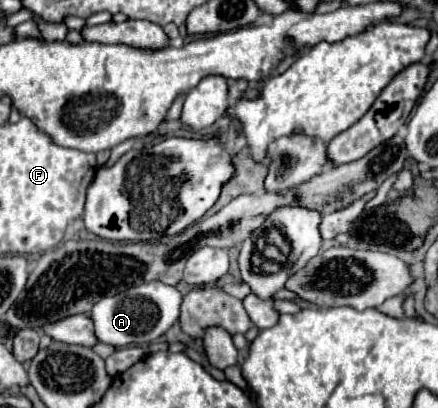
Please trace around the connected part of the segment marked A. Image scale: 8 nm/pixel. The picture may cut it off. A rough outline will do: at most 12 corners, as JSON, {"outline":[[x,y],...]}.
{"outline":[[150,281],[88,313],[100,343],[144,347],[180,315],[176,287]]}

